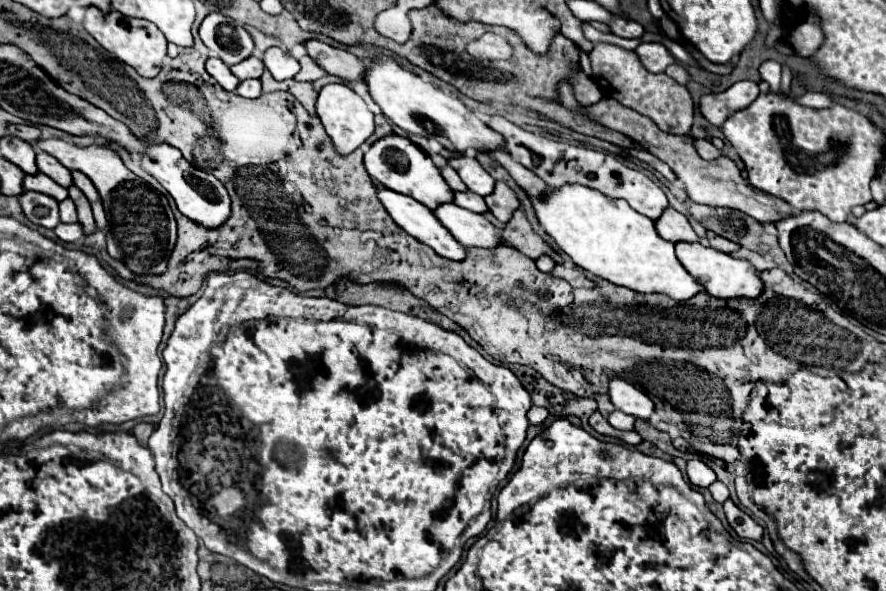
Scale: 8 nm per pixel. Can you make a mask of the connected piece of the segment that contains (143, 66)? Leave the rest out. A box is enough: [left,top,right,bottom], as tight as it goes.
[84,6,166,78]

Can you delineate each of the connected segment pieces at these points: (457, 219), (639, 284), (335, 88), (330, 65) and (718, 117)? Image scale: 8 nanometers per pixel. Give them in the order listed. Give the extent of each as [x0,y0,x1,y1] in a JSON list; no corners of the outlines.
[[434,204,500,248],[530,184,702,300],[316,82,374,154],[302,40,364,80],[700,82,760,126]]

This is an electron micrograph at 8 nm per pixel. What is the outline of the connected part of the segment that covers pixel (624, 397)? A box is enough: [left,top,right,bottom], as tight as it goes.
[608,374,654,420]

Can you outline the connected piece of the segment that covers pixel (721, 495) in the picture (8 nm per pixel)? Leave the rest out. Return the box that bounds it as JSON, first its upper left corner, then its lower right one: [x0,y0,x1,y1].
[708,480,728,504]

